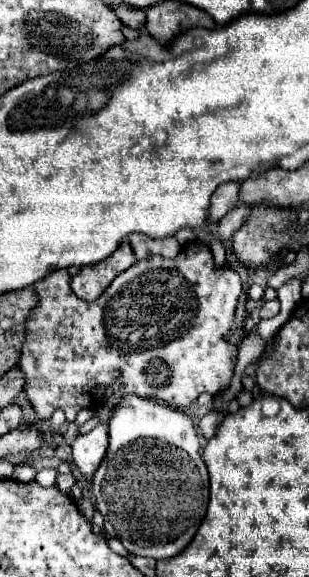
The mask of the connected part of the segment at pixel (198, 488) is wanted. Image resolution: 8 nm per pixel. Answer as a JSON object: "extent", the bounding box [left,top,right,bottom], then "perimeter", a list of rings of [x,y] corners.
{"extent":[91,396,209,560],"perimeter":[[[137,396],[123,398],[109,420],[109,450],[91,478],[91,490],[97,510],[105,518],[107,536],[119,538],[129,552],[155,560],[169,560],[183,552],[201,526],[209,500],[209,476],[199,456],[199,446],[195,426],[181,410]]]}

